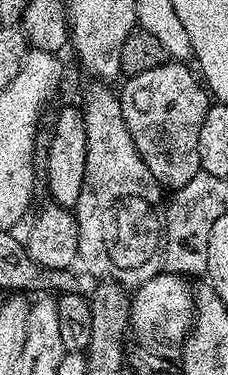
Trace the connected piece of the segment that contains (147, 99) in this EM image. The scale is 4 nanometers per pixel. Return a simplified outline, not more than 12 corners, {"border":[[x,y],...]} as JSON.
{"border":[[184,62],[125,79],[126,130],[164,190],[202,171],[210,93]]}

